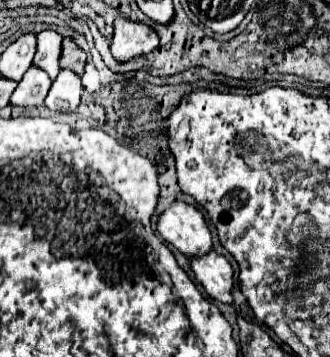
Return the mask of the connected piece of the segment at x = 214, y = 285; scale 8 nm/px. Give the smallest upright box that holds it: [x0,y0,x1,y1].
[192,252,234,304]

